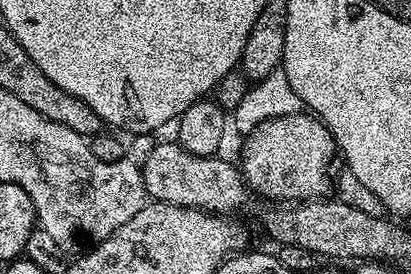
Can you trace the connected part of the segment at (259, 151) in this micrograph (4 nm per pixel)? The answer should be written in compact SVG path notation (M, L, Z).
M305 111L270 117L245 133L242 144L242 179L270 202L297 202L326 198L332 192L330 167L336 160L336 145L326 125Z

